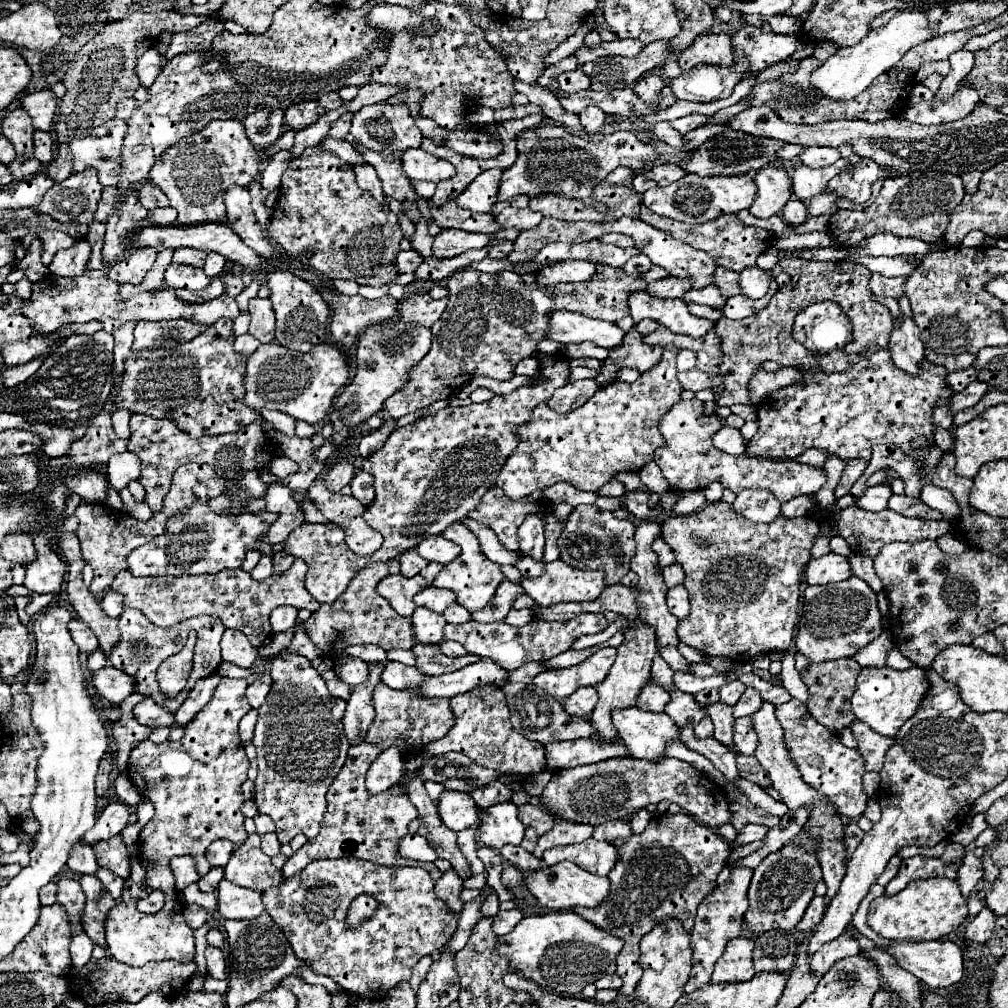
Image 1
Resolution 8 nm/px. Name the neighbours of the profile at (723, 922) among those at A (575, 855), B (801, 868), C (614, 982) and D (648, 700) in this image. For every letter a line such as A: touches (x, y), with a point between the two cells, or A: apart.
A: apart
B: touches (747, 897)
C: apart
D: apart

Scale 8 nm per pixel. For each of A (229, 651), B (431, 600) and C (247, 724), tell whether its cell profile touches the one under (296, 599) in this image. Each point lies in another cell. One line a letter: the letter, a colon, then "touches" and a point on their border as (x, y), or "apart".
A: touches (245, 634)
B: apart
C: apart

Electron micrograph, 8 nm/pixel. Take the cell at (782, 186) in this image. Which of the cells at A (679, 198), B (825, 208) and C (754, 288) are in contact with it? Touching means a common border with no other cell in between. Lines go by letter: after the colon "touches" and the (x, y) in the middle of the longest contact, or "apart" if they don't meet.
A: touches (756, 191)
B: apart
C: apart

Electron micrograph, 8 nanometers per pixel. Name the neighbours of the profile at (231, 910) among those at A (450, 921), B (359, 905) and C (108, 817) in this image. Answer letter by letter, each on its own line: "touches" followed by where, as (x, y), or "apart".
A: touches (262, 902)
B: apart
C: apart

